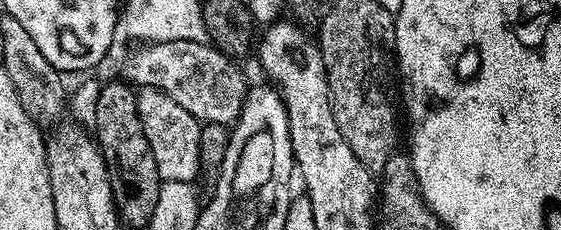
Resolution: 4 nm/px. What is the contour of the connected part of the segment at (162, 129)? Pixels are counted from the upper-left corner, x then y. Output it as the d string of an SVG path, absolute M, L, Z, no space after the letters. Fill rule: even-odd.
M140 88L135 98L145 139L149 139L149 151L153 151L153 163L157 163L160 182L194 182L199 173L199 156L203 153L203 133L199 130L201 122L189 111L185 111L176 100L171 99L164 90Z

